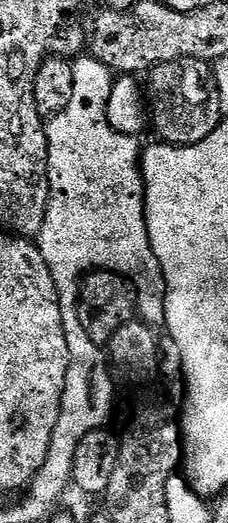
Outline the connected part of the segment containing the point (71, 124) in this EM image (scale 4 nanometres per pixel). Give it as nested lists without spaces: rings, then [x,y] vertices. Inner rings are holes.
[[[81,54],[71,61],[73,68],[73,94],[68,99],[68,105],[60,113],[54,115],[47,121],[46,131],[48,133],[48,209],[44,225],[38,237],[38,247],[46,266],[54,274],[71,274],[74,270],[80,270],[87,274],[93,270],[103,270],[105,272],[119,272],[121,276],[128,277],[136,285],[136,295],[142,298],[138,304],[138,312],[149,325],[158,326],[164,324],[164,315],[166,314],[166,298],[168,297],[168,288],[164,285],[164,275],[162,266],[154,254],[154,250],[148,247],[148,241],[145,240],[144,230],[146,218],[144,217],[144,178],[142,175],[142,144],[136,136],[127,136],[114,126],[110,126],[108,121],[108,103],[110,102],[110,90],[114,73],[111,68],[103,64],[101,60],[96,59],[91,54]]]

